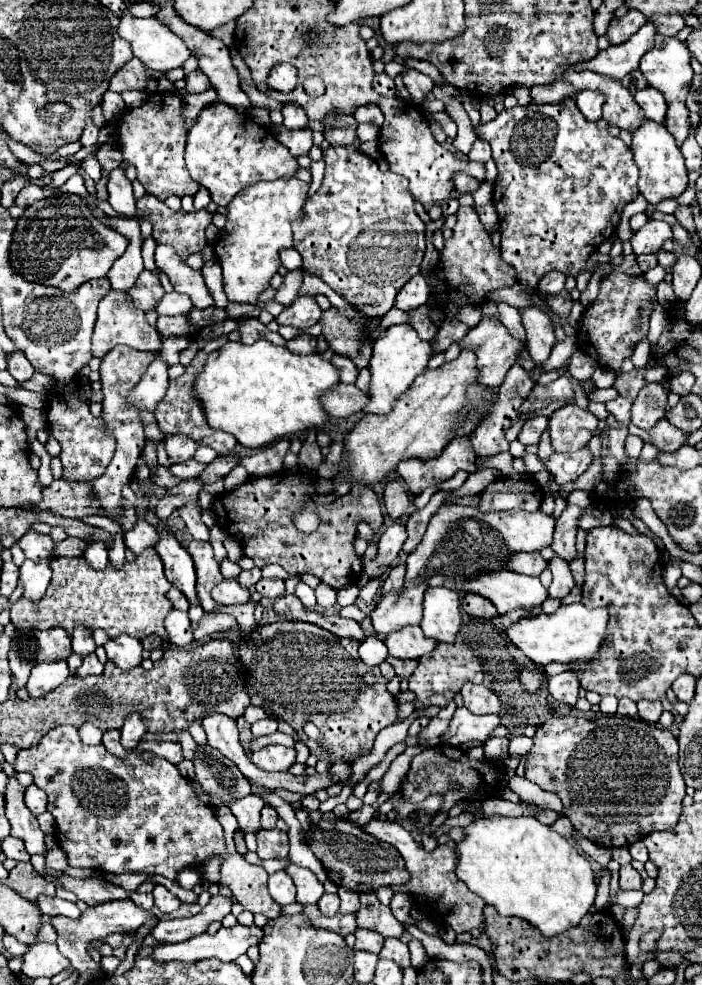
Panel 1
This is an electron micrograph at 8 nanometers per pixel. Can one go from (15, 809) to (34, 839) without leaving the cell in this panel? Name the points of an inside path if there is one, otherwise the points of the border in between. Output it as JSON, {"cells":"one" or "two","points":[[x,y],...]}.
{"cells":"one","points":[[25,823]]}

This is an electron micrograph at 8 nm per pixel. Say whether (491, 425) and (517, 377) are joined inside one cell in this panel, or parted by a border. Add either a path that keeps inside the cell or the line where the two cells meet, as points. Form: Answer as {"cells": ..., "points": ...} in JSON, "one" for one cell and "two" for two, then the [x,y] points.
{"cells":"one","points":[[505,400]]}

